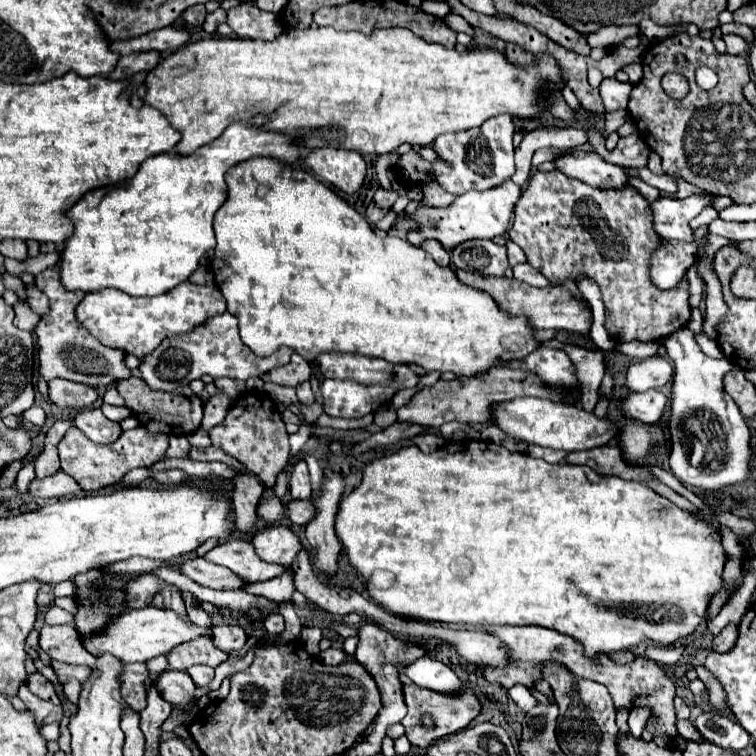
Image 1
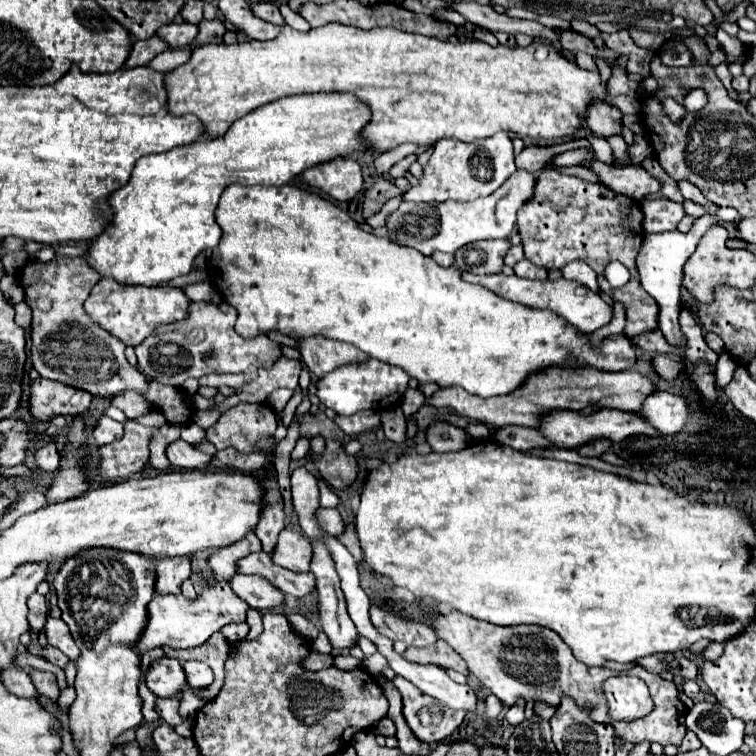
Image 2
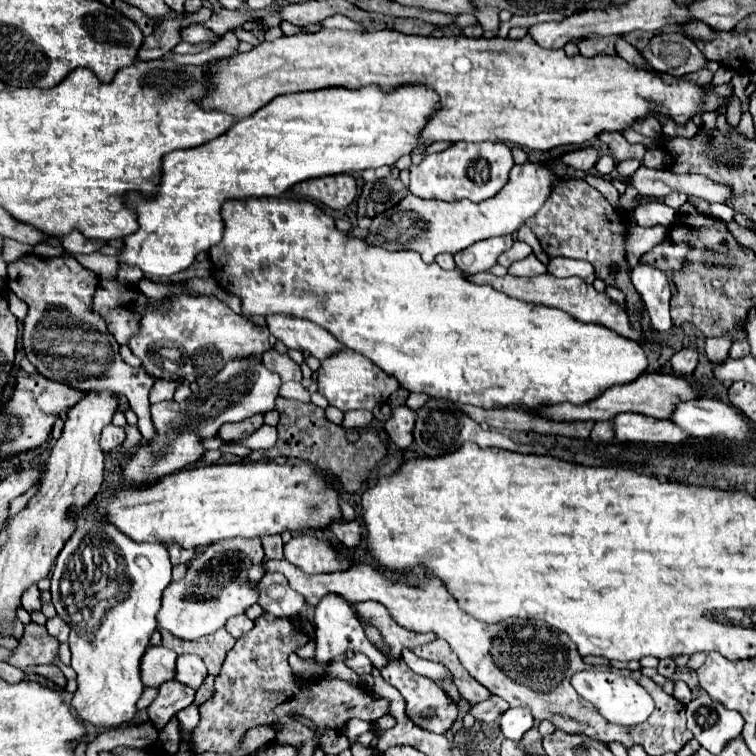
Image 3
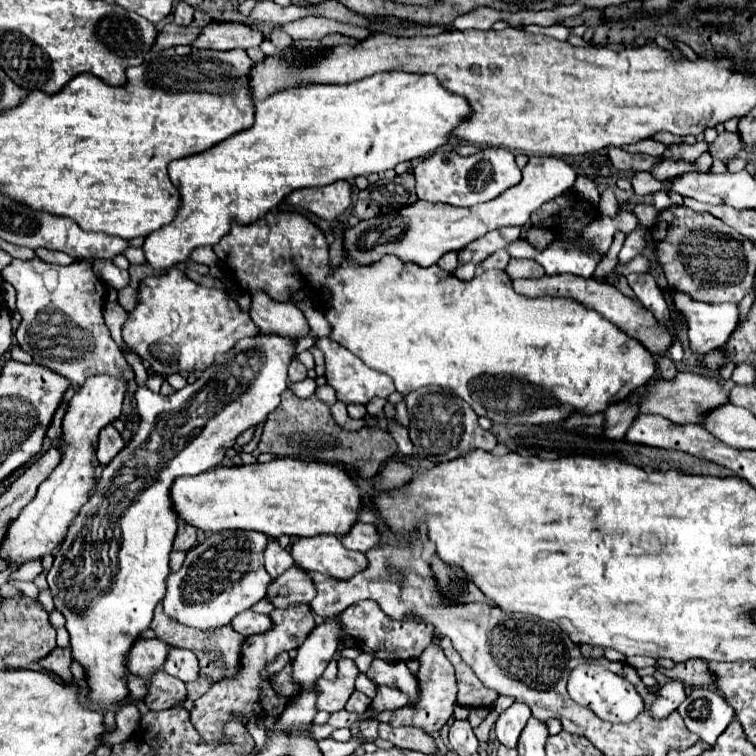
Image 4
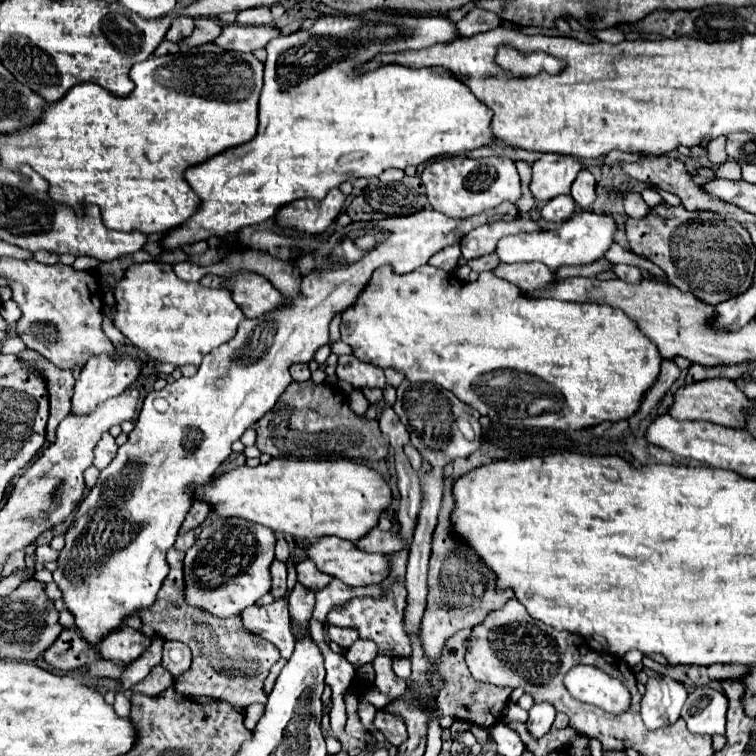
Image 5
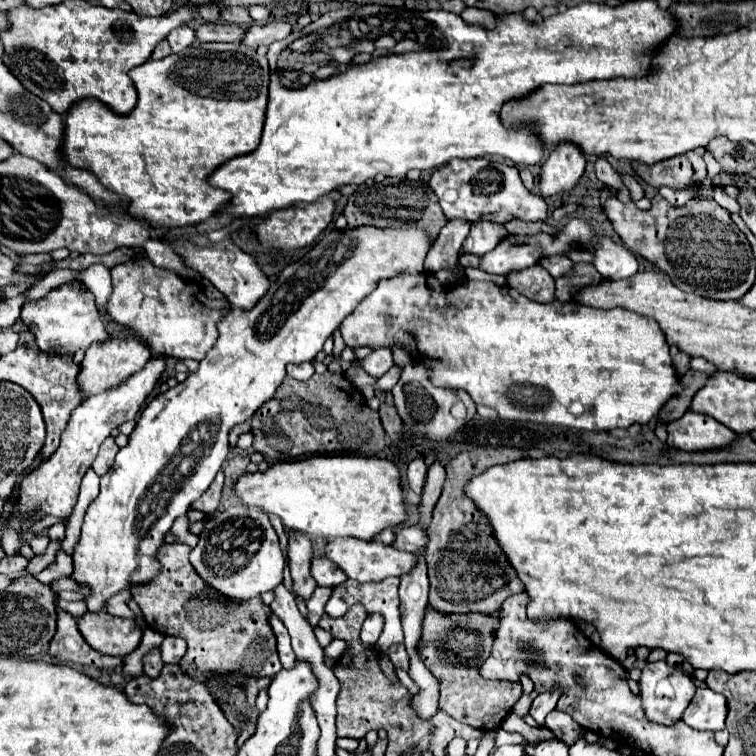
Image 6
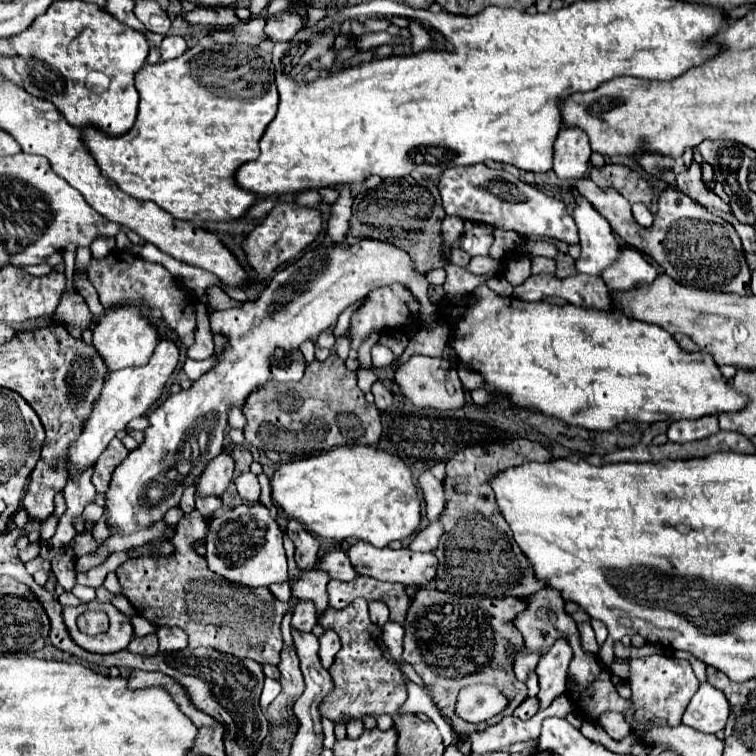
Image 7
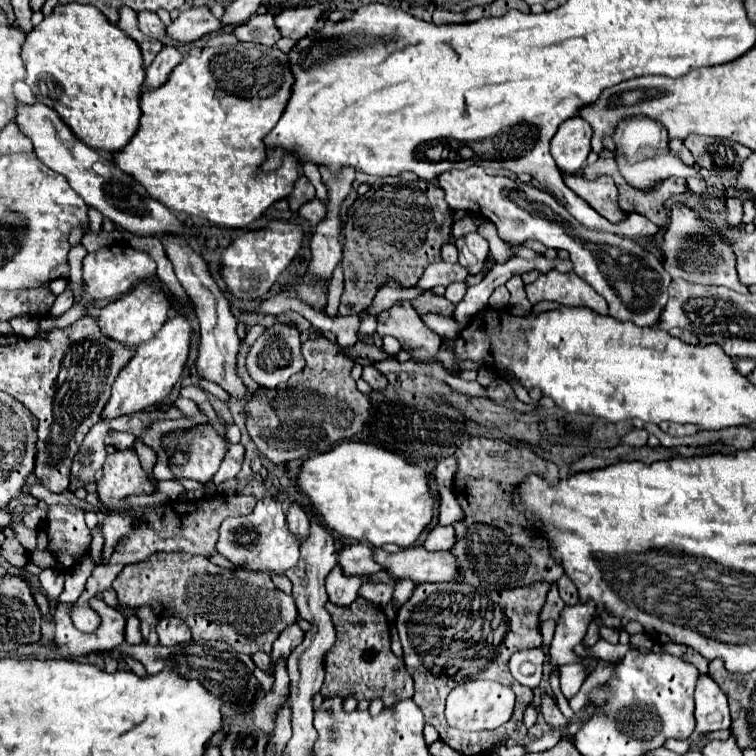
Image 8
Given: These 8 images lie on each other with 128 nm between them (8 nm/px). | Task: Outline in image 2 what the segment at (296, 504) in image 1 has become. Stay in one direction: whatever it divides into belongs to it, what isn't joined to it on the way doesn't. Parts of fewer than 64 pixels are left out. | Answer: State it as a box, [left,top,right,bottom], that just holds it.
[316,508,344,536]

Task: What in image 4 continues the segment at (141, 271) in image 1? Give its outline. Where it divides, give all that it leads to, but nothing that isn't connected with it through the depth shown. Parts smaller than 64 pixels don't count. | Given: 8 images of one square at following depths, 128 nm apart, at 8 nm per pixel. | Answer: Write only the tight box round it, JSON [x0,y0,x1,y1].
[144,72,468,272]

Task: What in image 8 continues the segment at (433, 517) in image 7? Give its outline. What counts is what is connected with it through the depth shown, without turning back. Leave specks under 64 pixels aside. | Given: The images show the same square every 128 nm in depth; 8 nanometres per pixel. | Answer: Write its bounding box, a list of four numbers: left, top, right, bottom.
[438,486,462,526]

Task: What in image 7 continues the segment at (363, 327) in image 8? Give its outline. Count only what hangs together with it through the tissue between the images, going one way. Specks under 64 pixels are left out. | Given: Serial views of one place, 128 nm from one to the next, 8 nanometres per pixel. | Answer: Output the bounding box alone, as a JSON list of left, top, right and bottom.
[358,336,378,368]

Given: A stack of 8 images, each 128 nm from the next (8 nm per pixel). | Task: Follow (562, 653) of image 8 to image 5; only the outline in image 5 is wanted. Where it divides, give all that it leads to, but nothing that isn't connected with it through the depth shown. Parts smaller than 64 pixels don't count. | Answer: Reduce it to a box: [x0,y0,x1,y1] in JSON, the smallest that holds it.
[526,702,554,738]

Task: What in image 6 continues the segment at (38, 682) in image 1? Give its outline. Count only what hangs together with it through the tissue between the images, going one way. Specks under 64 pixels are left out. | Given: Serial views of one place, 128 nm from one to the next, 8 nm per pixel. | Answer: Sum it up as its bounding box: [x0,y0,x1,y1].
[50,608,122,668]

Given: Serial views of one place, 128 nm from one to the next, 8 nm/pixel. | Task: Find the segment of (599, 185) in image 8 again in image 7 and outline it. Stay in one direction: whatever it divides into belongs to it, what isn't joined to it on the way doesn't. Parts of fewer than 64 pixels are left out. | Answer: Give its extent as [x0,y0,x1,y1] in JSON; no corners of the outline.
[574,178,750,296]

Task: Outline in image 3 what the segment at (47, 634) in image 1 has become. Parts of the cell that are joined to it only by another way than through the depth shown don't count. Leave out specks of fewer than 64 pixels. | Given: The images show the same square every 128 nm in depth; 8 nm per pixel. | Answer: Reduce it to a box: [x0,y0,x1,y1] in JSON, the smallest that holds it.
[46,616,68,642]

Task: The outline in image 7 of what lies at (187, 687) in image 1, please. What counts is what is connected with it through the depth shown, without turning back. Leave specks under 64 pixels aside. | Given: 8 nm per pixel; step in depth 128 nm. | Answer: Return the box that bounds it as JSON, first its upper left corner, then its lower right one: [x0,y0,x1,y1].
[64,602,134,654]

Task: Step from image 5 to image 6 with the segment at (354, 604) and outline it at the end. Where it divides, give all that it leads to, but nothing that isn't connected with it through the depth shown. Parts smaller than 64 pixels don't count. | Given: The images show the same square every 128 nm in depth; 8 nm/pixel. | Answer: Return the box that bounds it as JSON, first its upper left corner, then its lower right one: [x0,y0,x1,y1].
[326,578,404,652]

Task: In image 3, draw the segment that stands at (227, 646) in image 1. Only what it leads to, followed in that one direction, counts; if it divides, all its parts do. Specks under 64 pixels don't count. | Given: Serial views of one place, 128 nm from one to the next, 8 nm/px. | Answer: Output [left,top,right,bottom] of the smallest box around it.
[226,614,254,638]

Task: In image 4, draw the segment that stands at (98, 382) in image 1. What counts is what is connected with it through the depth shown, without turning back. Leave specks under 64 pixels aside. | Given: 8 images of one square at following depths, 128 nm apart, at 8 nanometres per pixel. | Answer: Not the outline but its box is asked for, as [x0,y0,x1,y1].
[2,256,134,386]

